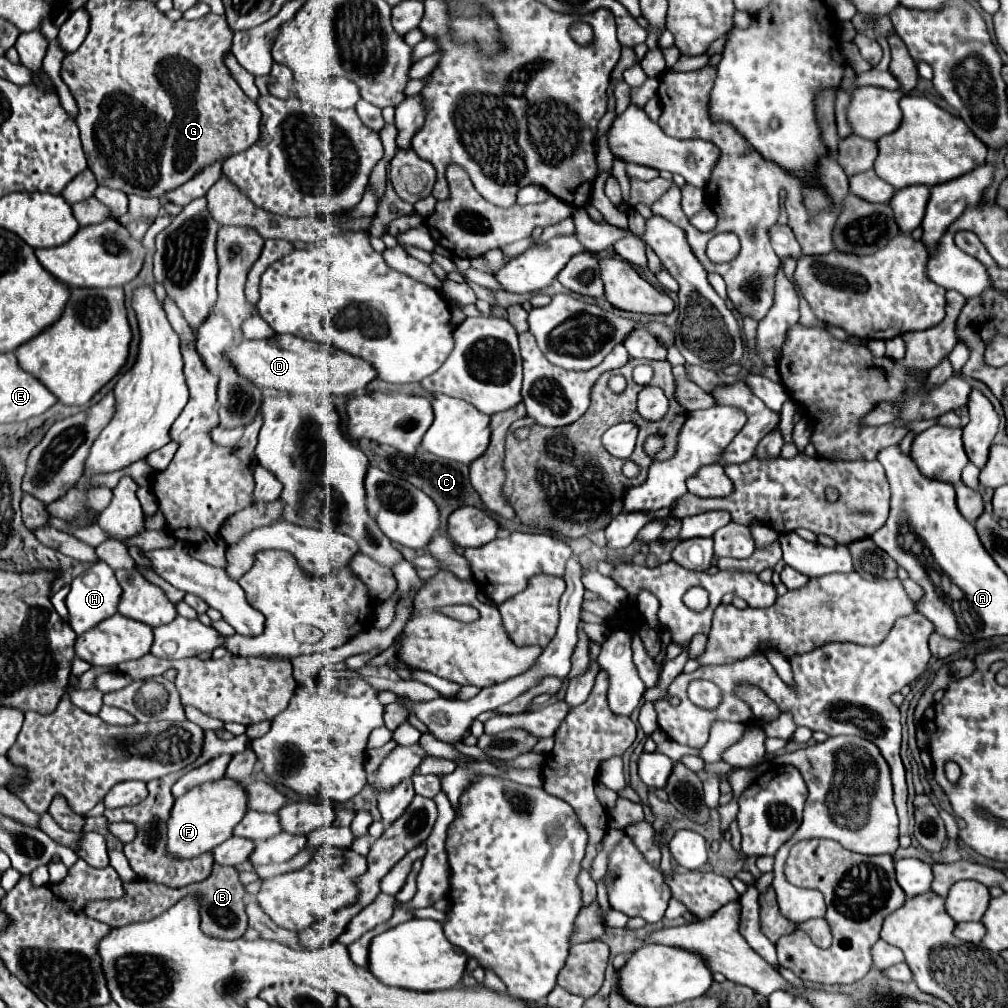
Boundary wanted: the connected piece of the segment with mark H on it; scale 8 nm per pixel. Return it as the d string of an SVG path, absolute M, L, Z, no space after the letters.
M96 562L84 574L74 578L74 582L72 582L72 590L66 598L66 606L70 612L70 626L74 628L74 632L78 636L82 632L98 626L102 620L106 620L118 612L120 598L122 598L122 588L114 576L114 570L104 562Z

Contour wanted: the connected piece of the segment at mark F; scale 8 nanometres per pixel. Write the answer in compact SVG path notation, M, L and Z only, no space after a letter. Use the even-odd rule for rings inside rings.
M230 778L206 782L194 786L190 792L180 796L172 808L168 820L168 852L176 858L194 858L198 854L214 850L218 844L232 836L234 826L248 812L248 796L242 784Z

